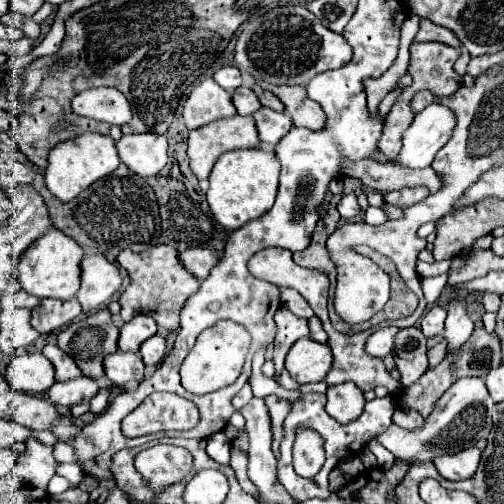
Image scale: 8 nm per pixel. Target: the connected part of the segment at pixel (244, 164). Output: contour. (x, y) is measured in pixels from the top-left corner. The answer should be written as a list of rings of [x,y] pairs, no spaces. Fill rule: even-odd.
[[[262,147],[236,149],[220,155],[210,173],[210,189],[206,193],[210,211],[216,217],[216,221],[228,231],[234,231],[244,223],[264,215],[274,205],[278,189],[278,173],[280,163],[276,161],[276,155]]]

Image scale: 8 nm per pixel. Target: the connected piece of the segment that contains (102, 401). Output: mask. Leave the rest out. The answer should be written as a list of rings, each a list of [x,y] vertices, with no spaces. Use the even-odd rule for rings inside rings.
[[[100,389],[100,391],[98,391],[98,395],[90,401],[92,413],[102,413],[102,411],[108,407],[108,395],[110,395],[108,389]]]

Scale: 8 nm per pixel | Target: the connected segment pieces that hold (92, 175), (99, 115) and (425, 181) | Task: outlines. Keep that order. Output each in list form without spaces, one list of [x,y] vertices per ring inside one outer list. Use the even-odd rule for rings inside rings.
[[[84,133],[76,139],[68,139],[64,143],[58,143],[48,157],[48,169],[46,169],[46,187],[48,191],[58,197],[60,201],[68,203],[76,195],[80,195],[84,189],[88,189],[94,181],[100,177],[110,175],[120,165],[120,157],[116,151],[116,143],[108,135],[100,133]]]
[[[110,87],[88,89],[72,99],[72,111],[94,121],[106,121],[110,125],[124,125],[132,119],[128,99]]]
[[[364,159],[364,161],[344,161],[342,169],[346,171],[346,177],[356,177],[364,183],[364,187],[370,187],[380,193],[400,191],[404,187],[418,187],[424,185],[430,189],[430,193],[436,193],[442,187],[440,175],[432,169],[402,169],[394,167],[392,163],[378,163],[376,159]]]

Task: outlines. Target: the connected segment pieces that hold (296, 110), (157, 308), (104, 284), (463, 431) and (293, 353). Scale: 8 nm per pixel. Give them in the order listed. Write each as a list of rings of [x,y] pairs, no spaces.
[[[256,81],[260,87],[272,91],[284,105],[286,105],[286,113],[292,117],[294,125],[298,127],[308,127],[308,129],[322,129],[324,127],[324,111],[320,109],[318,103],[314,103],[312,99],[308,99],[306,95],[306,87],[292,87],[292,85],[272,85],[272,83],[260,83]]]
[[[156,245],[144,253],[134,253],[124,249],[118,255],[120,267],[124,267],[130,275],[130,285],[120,297],[120,317],[122,321],[130,321],[136,315],[150,315],[158,323],[160,335],[168,335],[180,329],[178,313],[184,307],[184,301],[194,295],[200,287],[200,279],[186,271],[186,267],[178,259],[178,249],[174,245]]]
[[[90,255],[82,261],[82,287],[76,295],[84,313],[104,307],[110,297],[120,289],[122,275],[114,263],[104,255]]]
[[[464,377],[452,383],[452,387],[436,401],[432,413],[424,419],[420,429],[408,431],[392,423],[384,435],[378,436],[382,443],[396,459],[416,463],[416,461],[432,461],[436,455],[454,455],[456,451],[474,447],[478,439],[486,437],[492,429],[492,413],[494,401],[486,389],[486,383],[480,377]]]
[[[310,337],[300,339],[286,355],[286,369],[298,383],[324,381],[332,369],[332,351]]]

